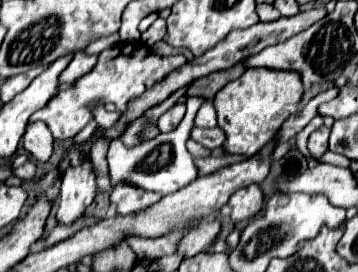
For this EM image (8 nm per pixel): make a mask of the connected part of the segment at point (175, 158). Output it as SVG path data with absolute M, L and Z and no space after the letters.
M188 97L186 99L186 115L182 119L182 123L170 131L170 133L160 133L158 137L144 141L138 147L126 149L124 143L120 139L110 141L110 149L108 149L108 165L110 165L110 177L112 177L112 185L116 185L118 181L128 181L136 187L142 187L146 191L156 191L160 195L170 195L176 193L178 189L186 187L188 183L192 183L198 177L198 167L192 159L192 155L186 149L186 141L190 139L190 131L194 129L194 117L196 111L200 109L200 105L204 103L204 97Z

